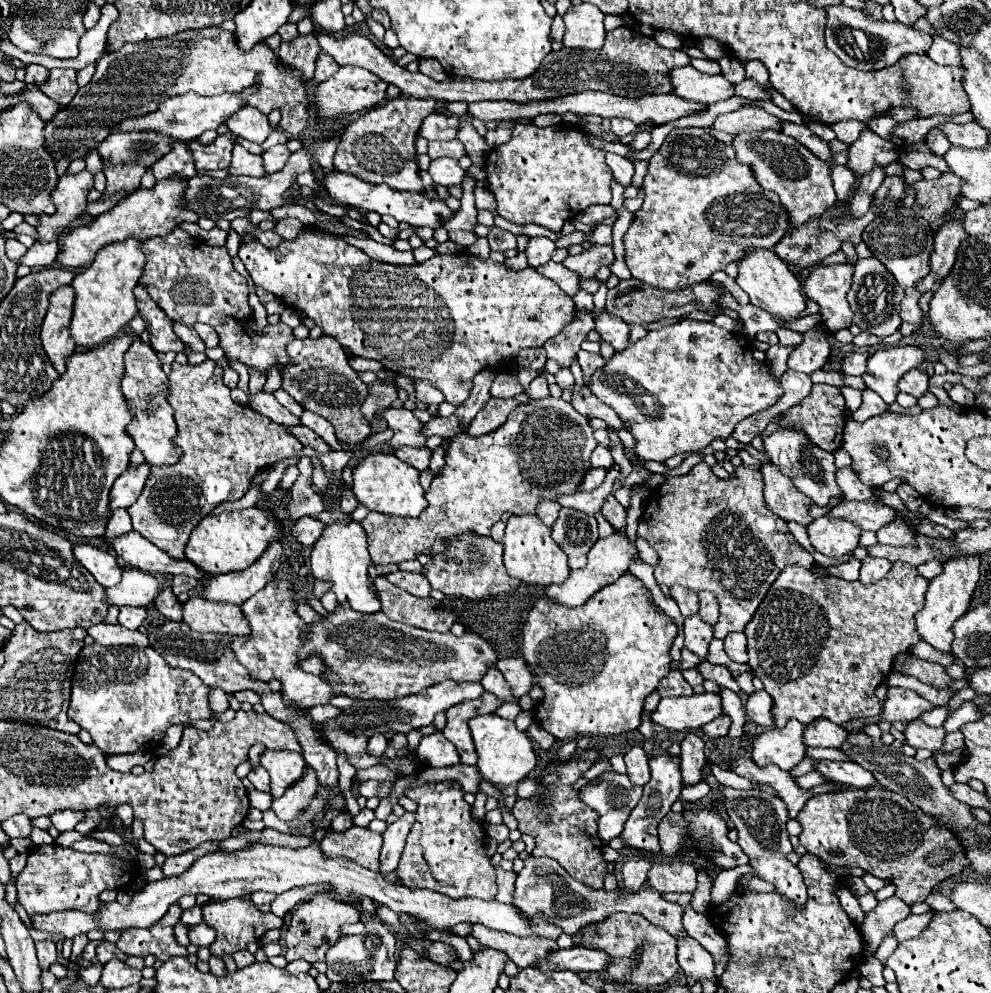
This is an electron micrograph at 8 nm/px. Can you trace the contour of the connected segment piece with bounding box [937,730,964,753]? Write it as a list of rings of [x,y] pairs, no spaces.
[[[958,730],[958,731],[946,734],[944,743],[943,743],[943,748],[937,753],[948,753],[955,749],[959,749],[963,747],[964,747],[964,738],[961,732]]]

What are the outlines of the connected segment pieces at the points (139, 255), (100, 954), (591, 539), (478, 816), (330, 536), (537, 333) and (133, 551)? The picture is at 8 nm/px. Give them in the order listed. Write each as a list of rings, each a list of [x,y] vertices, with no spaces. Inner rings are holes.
[[[135,238],[109,244],[97,252],[93,264],[87,270],[75,276],[71,284],[75,288],[75,304],[69,334],[77,346],[91,350],[103,344],[105,340],[117,336],[137,316],[139,310],[135,304],[133,288],[137,286],[145,264],[145,256],[139,244],[141,242]]]
[[[101,940],[101,944],[97,946],[97,960],[99,960],[101,964],[105,964],[105,962],[111,960],[111,958],[125,960],[125,956],[127,956],[127,954],[123,954],[115,944],[111,944],[111,942],[107,942],[107,940]]]
[[[563,508],[553,524],[553,540],[569,556],[569,568],[583,568],[597,540],[597,520],[579,510]]]
[[[481,792],[476,793],[476,799],[473,804],[473,808],[471,808],[471,816],[475,818],[475,820],[483,820],[485,818],[485,815],[487,813],[487,810],[485,808],[485,803],[487,800],[487,795],[483,794]]]
[[[333,524],[325,526],[323,536],[315,542],[313,552],[311,552],[311,568],[313,576],[317,580],[327,580],[331,582],[331,592],[335,592],[339,604],[349,604],[357,612],[373,614],[381,610],[381,600],[377,592],[373,590],[373,582],[369,578],[369,566],[373,564],[369,550],[367,550],[367,536],[361,524]]]
[[[311,226],[303,228],[303,232],[297,236],[297,240],[293,242],[281,242],[281,246],[277,248],[265,248],[259,242],[251,242],[251,244],[243,244],[239,248],[239,258],[245,264],[247,272],[251,274],[255,286],[273,292],[277,298],[281,298],[287,306],[291,306],[293,310],[303,312],[307,318],[311,318],[327,336],[333,336],[339,344],[343,344],[345,348],[351,350],[353,356],[361,356],[361,358],[371,358],[381,362],[385,368],[403,374],[403,376],[411,376],[417,380],[427,380],[429,384],[433,384],[437,390],[443,392],[445,402],[449,404],[463,404],[467,400],[467,394],[471,394],[471,384],[477,372],[481,372],[483,368],[495,368],[501,370],[503,366],[507,366],[511,360],[515,360],[515,356],[521,350],[529,350],[529,348],[541,348],[549,338],[557,336],[561,332],[561,328],[571,322],[573,318],[573,298],[569,294],[565,294],[551,278],[541,276],[537,270],[533,268],[525,268],[525,270],[509,270],[505,264],[495,264],[493,260],[479,260],[471,254],[437,254],[433,258],[429,258],[423,264],[415,264],[415,266],[395,266],[395,264],[385,264],[385,262],[377,262],[373,258],[369,258],[363,250],[347,244],[345,240],[315,230]]]
[[[131,530],[123,536],[117,536],[115,540],[111,540],[111,546],[129,566],[133,566],[137,570],[145,570],[151,574],[173,574],[173,576],[185,574],[195,580],[207,578],[207,574],[199,572],[199,568],[195,568],[195,564],[187,562],[187,558],[171,560],[171,556],[167,556],[167,552],[163,552],[161,548],[151,544],[147,538],[139,536],[139,532],[135,532],[135,530]]]

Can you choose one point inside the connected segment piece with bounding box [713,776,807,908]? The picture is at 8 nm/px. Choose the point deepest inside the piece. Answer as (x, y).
(760, 818)

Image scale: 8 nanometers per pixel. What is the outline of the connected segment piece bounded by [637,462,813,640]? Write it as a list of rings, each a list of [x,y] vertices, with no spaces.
[[[705,462],[695,464],[687,476],[665,478],[665,482],[649,496],[649,504],[639,520],[637,538],[645,538],[659,554],[659,562],[655,566],[657,584],[669,588],[675,584],[683,584],[685,588],[685,582],[689,582],[689,588],[693,592],[709,590],[715,594],[721,616],[713,628],[715,638],[719,640],[723,640],[731,632],[745,630],[745,624],[753,618],[769,586],[787,564],[797,562],[805,568],[813,566],[813,556],[797,544],[785,520],[775,516],[775,512],[767,508],[763,500],[761,472],[747,466],[739,466],[729,480],[719,480]]]

